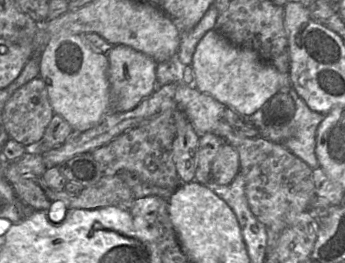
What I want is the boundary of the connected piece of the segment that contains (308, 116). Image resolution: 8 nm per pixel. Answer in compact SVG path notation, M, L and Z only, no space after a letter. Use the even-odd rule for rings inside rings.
M292 85L289 94L295 104L295 113L292 118L287 122L271 122L260 127L260 137L283 144L315 169L320 166L315 152L316 134L326 114L311 110Z

